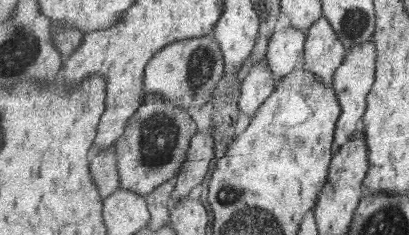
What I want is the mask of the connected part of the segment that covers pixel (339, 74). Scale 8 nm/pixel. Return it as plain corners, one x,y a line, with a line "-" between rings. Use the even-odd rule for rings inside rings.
370,40
358,47
352,47
339,67
333,78
333,87
341,100
343,111
341,118
337,122
335,143
333,144
334,153
337,153
340,147
350,142
353,135
361,129
361,122
368,108
367,100
371,94
372,87
375,86
377,67
376,43

